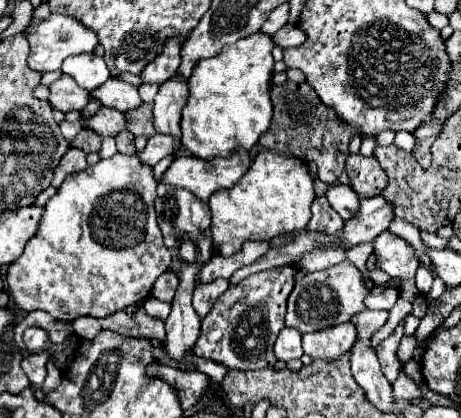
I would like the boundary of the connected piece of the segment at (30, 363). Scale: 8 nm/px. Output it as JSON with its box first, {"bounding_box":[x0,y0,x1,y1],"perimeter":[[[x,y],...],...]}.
{"bounding_box":[22,352,48,386],"perimeter":[[[48,352],[30,354],[28,358],[22,360],[22,370],[26,372],[26,376],[30,378],[32,384],[42,386],[44,378],[46,378],[46,362],[48,362]]]}

